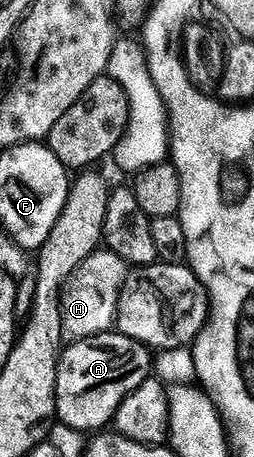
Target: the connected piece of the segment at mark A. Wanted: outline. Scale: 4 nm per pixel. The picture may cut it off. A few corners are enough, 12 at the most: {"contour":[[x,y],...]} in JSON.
{"contour":[[108,331],[59,358],[58,420],[106,430],[152,376],[142,340]]}

